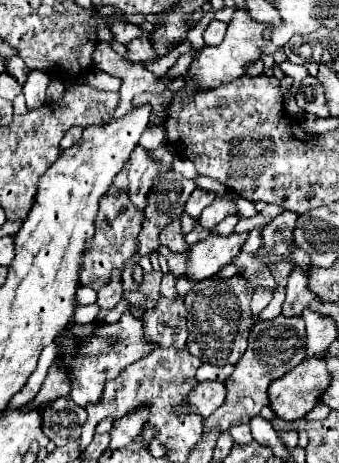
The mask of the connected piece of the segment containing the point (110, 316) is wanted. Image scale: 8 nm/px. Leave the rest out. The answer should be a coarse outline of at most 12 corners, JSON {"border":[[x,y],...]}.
{"border":[[123,298],[113,309],[101,310],[97,320],[115,323],[127,309],[136,318],[143,312]]}

